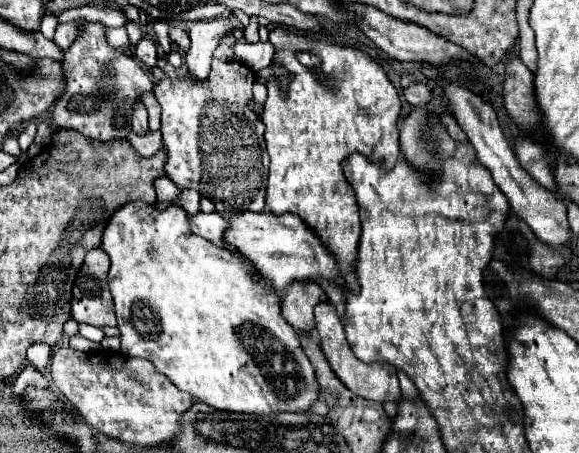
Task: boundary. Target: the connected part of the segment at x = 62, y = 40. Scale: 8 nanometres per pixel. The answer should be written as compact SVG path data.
M73 22L57 26L57 30L55 30L55 44L57 46L61 46L63 50L67 50L73 44L75 38L77 38L77 26Z

